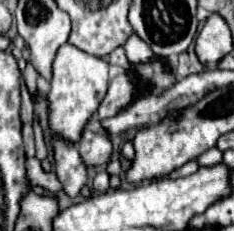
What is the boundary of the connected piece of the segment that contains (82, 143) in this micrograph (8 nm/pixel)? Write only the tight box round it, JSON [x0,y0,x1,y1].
[77,130,111,166]

